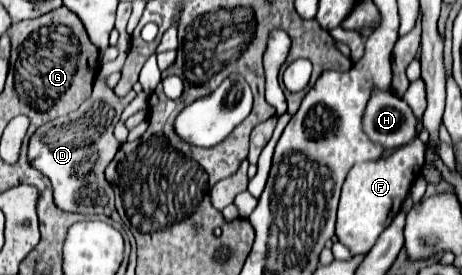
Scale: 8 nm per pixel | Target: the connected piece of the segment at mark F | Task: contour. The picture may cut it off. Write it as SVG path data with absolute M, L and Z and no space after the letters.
M420 77L410 83L403 99L411 107L418 119L417 136L406 146L394 150L390 156L382 156L374 162L360 162L350 172L342 186L340 206L338 206L338 220L336 220L336 236L338 240L350 250L352 256L366 254L376 244L378 236L388 228L388 224L394 220L402 200L408 196L408 190L412 186L414 176L422 170L422 140L418 138L419 132L423 129L422 117L427 106L425 83Z

